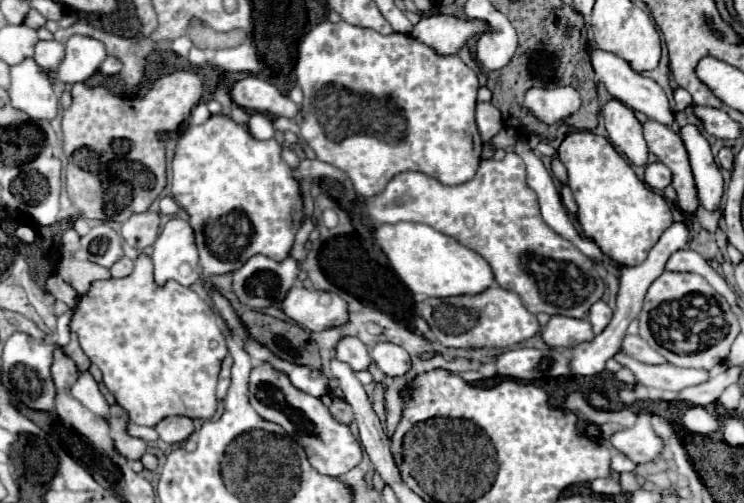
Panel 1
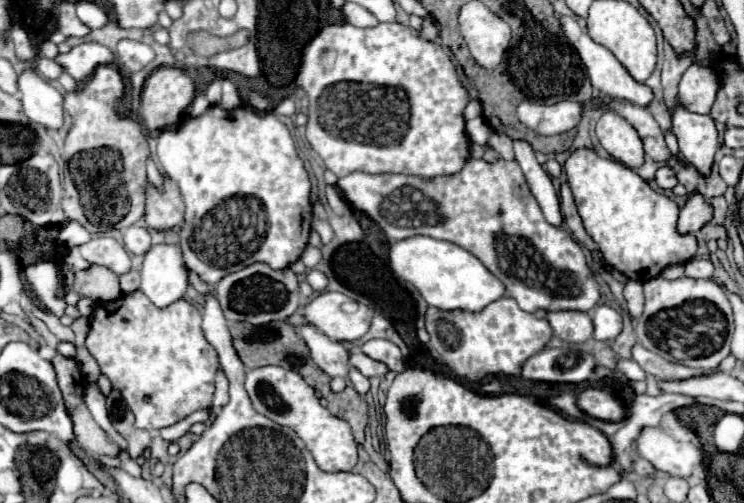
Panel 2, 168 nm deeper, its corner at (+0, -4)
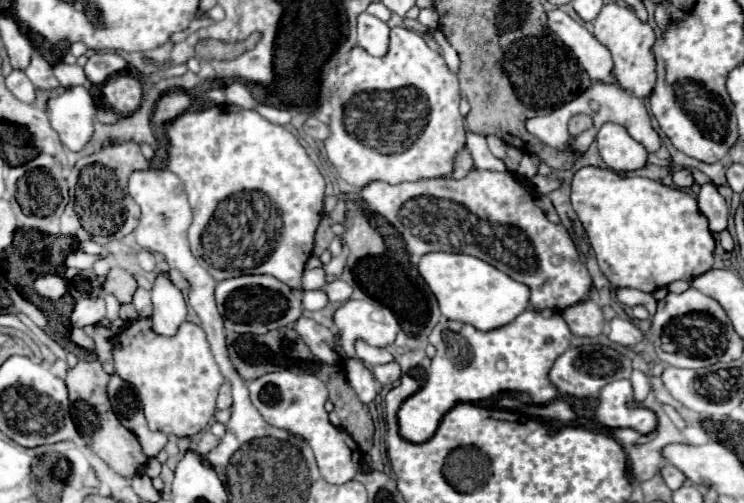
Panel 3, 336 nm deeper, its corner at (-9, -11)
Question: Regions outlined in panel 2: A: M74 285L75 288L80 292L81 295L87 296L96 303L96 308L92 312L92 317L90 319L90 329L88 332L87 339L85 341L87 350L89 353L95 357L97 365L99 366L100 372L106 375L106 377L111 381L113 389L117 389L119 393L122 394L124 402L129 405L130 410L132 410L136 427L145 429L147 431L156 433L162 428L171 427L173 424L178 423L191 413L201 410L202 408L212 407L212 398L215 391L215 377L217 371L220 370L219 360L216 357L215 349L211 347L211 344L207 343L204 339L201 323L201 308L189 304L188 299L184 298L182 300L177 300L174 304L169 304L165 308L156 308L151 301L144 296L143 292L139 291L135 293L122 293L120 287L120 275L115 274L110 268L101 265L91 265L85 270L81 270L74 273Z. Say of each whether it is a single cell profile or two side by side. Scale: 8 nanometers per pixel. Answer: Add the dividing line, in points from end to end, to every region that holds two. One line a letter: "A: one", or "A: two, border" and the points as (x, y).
A: two, border (123, 294), (111, 301), (96, 304)

